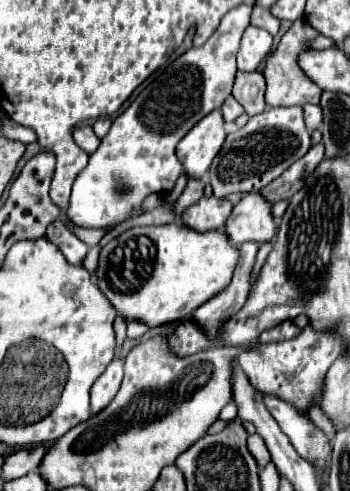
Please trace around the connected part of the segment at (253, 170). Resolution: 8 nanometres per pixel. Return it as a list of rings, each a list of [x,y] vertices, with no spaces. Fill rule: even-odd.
[[[269,107],[251,117],[245,127],[231,131],[219,155],[213,159],[209,179],[215,197],[231,193],[255,193],[277,179],[291,163],[301,159],[311,147],[311,135],[303,123],[303,107]]]

